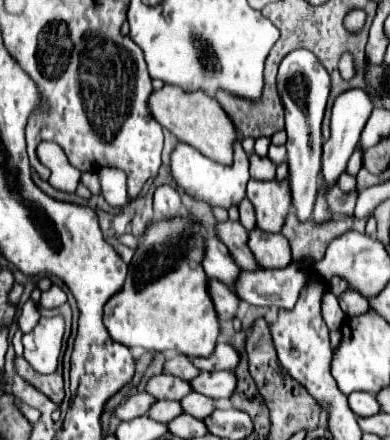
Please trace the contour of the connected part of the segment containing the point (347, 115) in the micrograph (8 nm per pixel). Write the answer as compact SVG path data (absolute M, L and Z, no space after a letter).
M346 90L342 92L336 102L334 102L334 108L332 108L332 136L328 142L324 142L324 154L322 154L322 180L324 180L324 186L320 188L318 192L318 200L316 200L316 206L314 206L314 214L312 214L312 220L314 224L324 224L328 222L332 216L330 216L330 210L328 210L328 202L326 202L326 192L330 186L336 184L336 180L340 178L340 174L346 170L346 164L348 164L348 158L350 154L354 152L358 140L360 140L360 132L364 130L370 114L372 114L372 100L368 98L368 94L364 90Z

